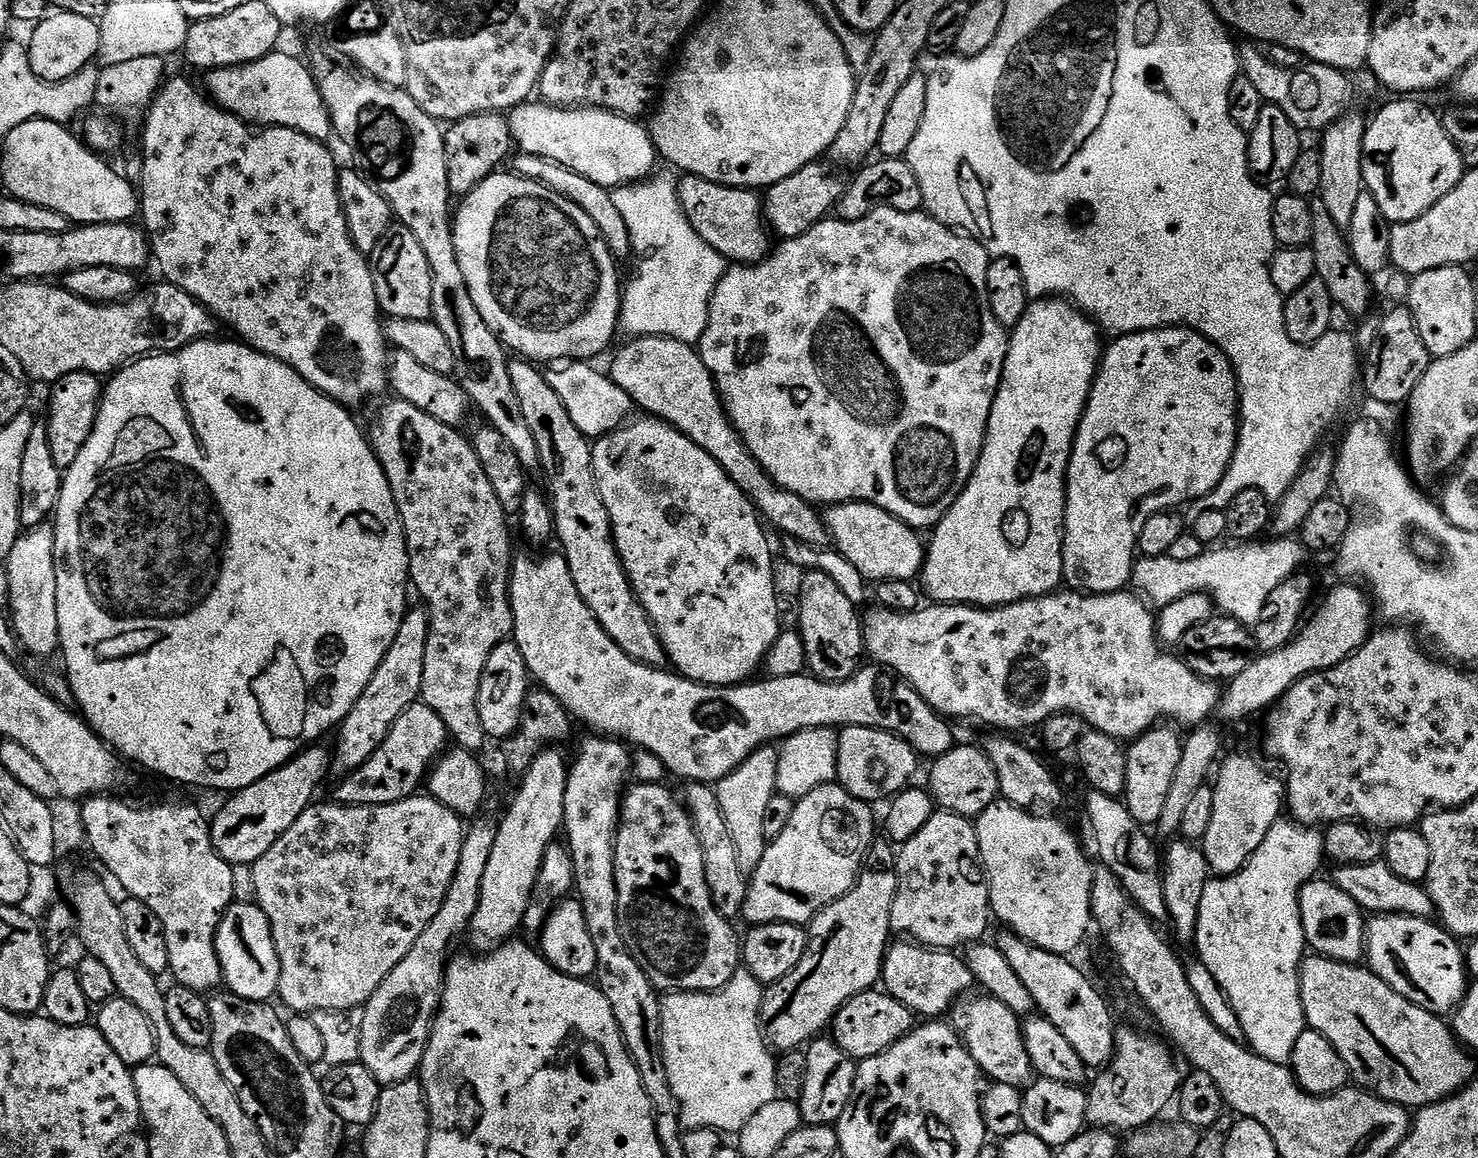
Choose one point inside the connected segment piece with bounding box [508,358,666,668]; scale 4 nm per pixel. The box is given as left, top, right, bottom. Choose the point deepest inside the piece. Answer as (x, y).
(582, 524)

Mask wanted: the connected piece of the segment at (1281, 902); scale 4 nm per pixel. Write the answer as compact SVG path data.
M1281 818L1270 826L1266 839L1233 876L1209 879L1202 890L1202 902L1196 915L1194 949L1199 963L1214 974L1222 994L1234 1006L1247 1047L1257 1052L1266 1062L1291 1065L1294 1046L1306 1030L1302 994L1300 993L1300 964L1306 955L1302 918L1300 917L1300 891L1317 879L1320 863L1325 863L1324 832L1319 827L1300 824L1291 818Z

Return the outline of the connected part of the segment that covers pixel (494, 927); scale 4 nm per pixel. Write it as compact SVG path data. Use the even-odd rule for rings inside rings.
M556 746L546 748L538 754L538 758L534 758L534 762L530 762L530 766L519 777L520 789L508 813L499 817L494 851L490 854L486 874L482 874L478 910L474 910L470 925L470 937L477 953L487 954L493 948L499 948L521 931L546 852L551 844L557 843L561 835L570 764L567 759L564 761L560 751Z

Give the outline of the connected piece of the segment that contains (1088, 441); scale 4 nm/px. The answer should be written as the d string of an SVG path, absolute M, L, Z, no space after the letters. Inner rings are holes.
M1177 326L1174 328L1151 328L1145 332L1130 332L1115 337L1112 345L1103 349L1100 368L1092 380L1092 393L1084 407L1076 440L1072 443L1072 457L1068 463L1066 477L1066 499L1064 501L1064 579L1063 583L1073 592L1090 596L1101 596L1111 592L1123 592L1132 583L1134 557L1138 552L1142 526L1146 526L1154 514L1179 509L1193 500L1210 494L1222 482L1236 449L1236 435L1240 433L1240 389L1236 383L1236 372L1231 362L1202 334Z

